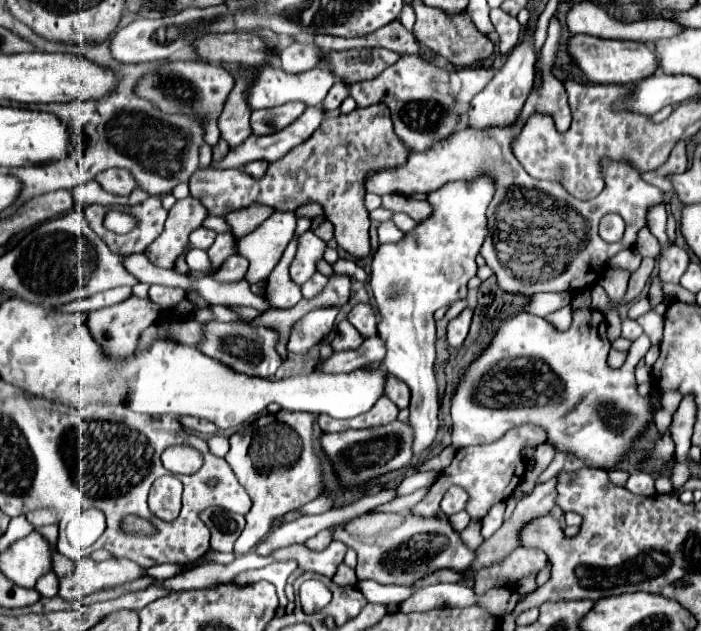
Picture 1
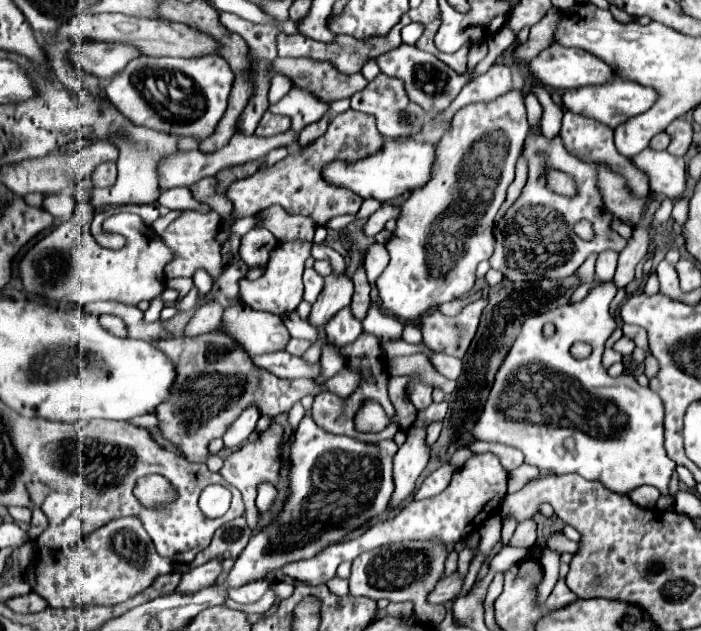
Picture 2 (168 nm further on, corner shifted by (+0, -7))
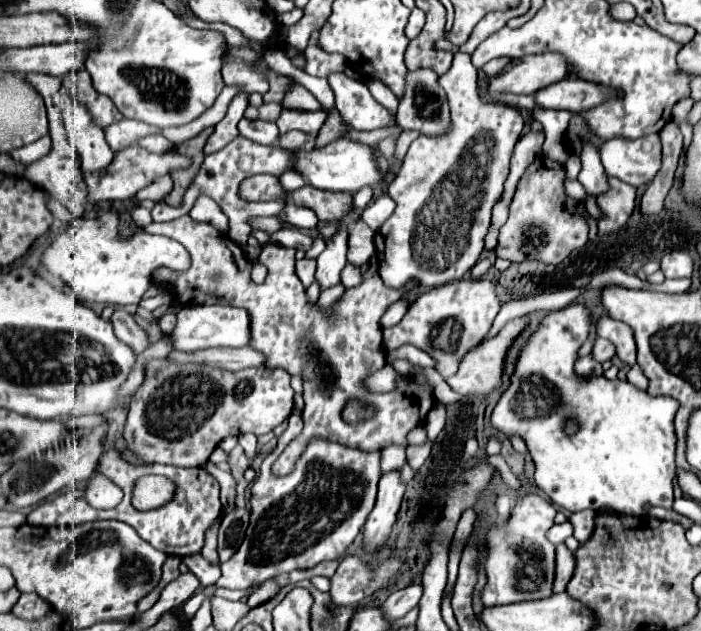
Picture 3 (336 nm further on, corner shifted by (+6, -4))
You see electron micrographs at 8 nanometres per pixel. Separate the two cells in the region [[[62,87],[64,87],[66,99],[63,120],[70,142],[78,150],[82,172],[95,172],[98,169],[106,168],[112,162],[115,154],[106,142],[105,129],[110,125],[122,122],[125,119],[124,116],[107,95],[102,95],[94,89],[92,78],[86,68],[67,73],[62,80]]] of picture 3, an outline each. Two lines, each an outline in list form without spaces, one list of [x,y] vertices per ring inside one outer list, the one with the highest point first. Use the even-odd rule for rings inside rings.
[[[86,68],[67,73],[62,80],[62,87],[64,94],[70,96],[75,104],[81,105],[85,112],[88,112],[91,124],[100,130],[125,119],[107,95],[102,95],[94,89],[92,78]]]
[[[65,95],[65,99],[63,120],[70,142],[78,150],[82,172],[106,168],[115,154],[106,142],[105,130],[91,124],[88,112],[71,101],[70,96]]]

